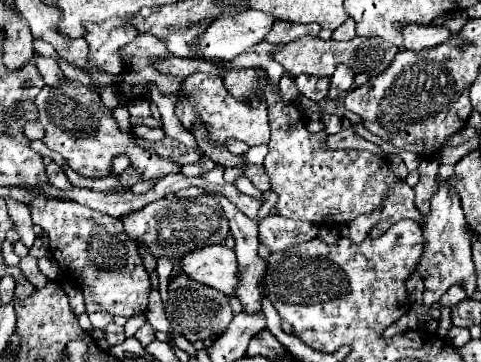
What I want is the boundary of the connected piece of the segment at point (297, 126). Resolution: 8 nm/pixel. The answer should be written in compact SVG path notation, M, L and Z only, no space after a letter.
M239 69L223 75L225 85L231 95L237 99L245 99L251 105L259 105L259 101L267 103L269 123L271 123L271 141L269 155L265 157L265 171L271 179L271 187L277 191L277 213L289 219L311 221L317 225L343 225L359 215L373 213L379 205L383 205L379 223L371 229L371 237L379 237L387 227L401 219L413 219L423 223L423 215L413 205L413 189L407 183L395 179L389 163L373 155L369 151L325 151L325 133L309 133L303 119L297 117L297 105L285 103L279 97L279 89L267 83L267 89L257 95L259 79L265 79L261 69Z

